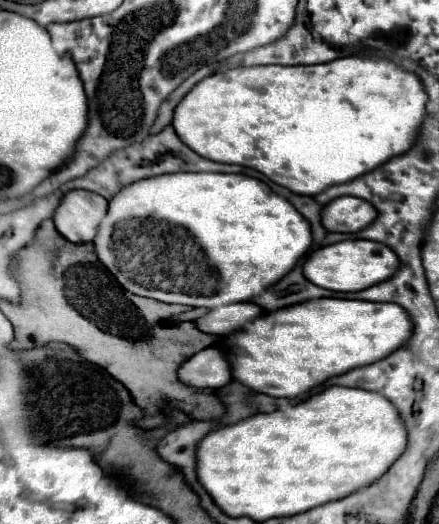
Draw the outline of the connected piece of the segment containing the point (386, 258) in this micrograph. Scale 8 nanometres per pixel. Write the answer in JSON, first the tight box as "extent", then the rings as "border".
{"extent":[302,240,398,292],"border":[[[342,240],[330,246],[316,248],[308,254],[302,264],[304,276],[326,290],[334,292],[360,292],[366,290],[386,278],[390,278],[398,268],[398,256],[386,248],[386,244],[378,244],[372,240]]]}

